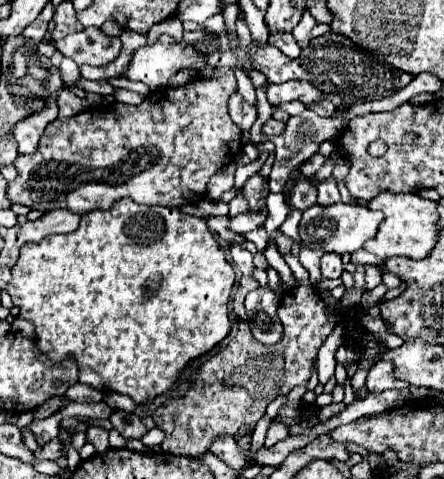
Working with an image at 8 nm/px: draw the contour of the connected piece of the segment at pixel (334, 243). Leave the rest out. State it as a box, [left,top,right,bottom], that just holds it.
[298,202,382,254]

